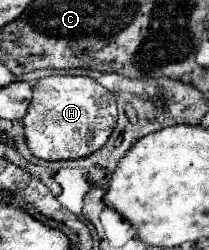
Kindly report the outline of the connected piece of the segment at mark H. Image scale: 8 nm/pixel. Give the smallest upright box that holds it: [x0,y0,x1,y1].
[21,76,117,160]

